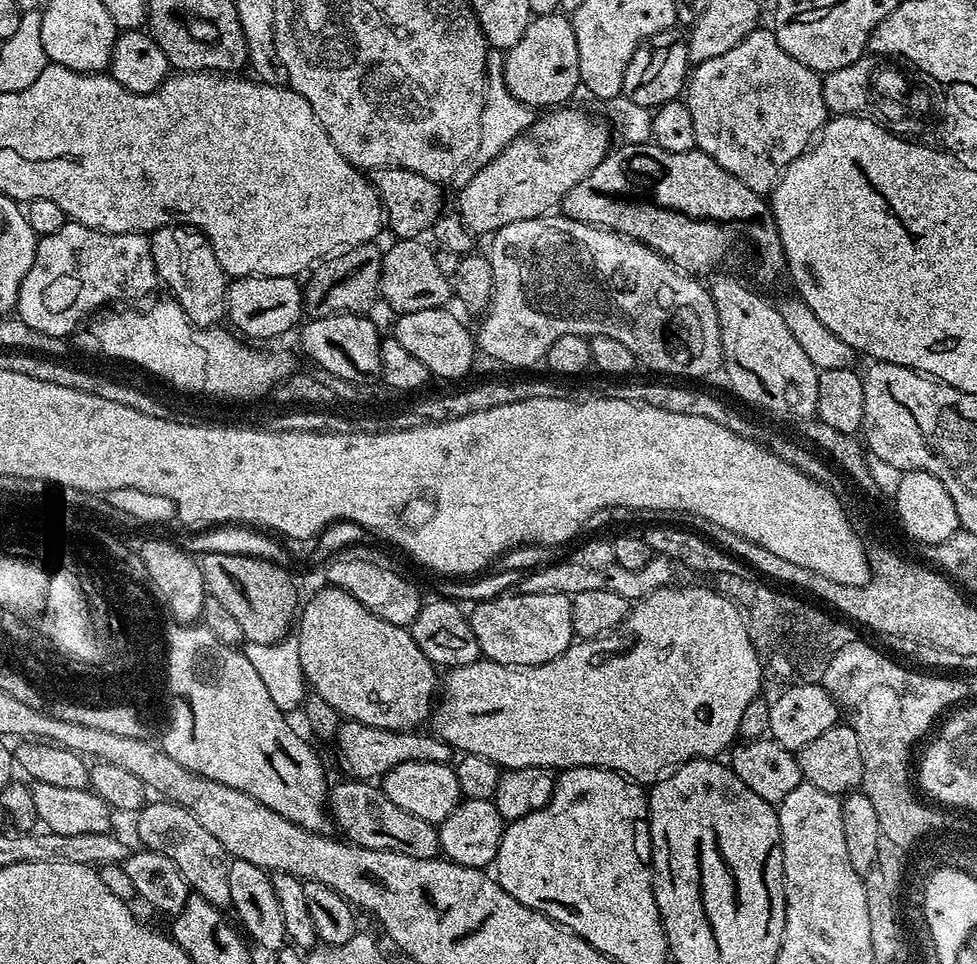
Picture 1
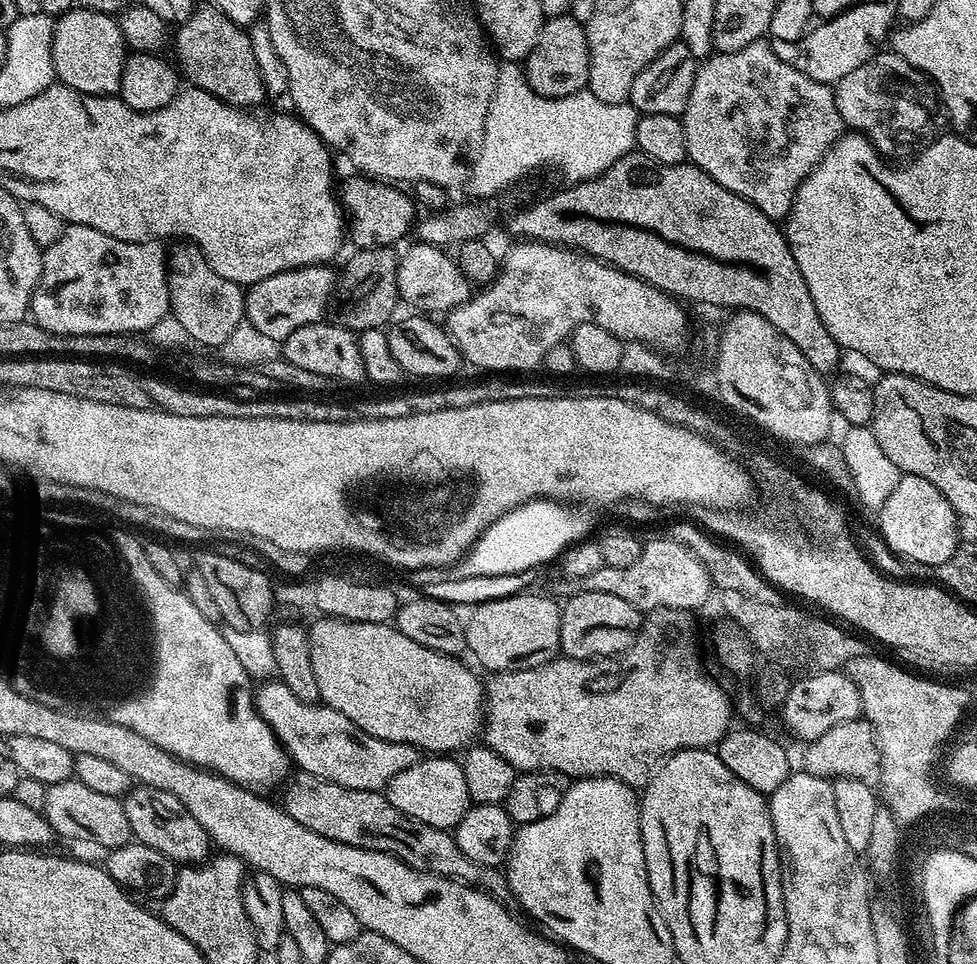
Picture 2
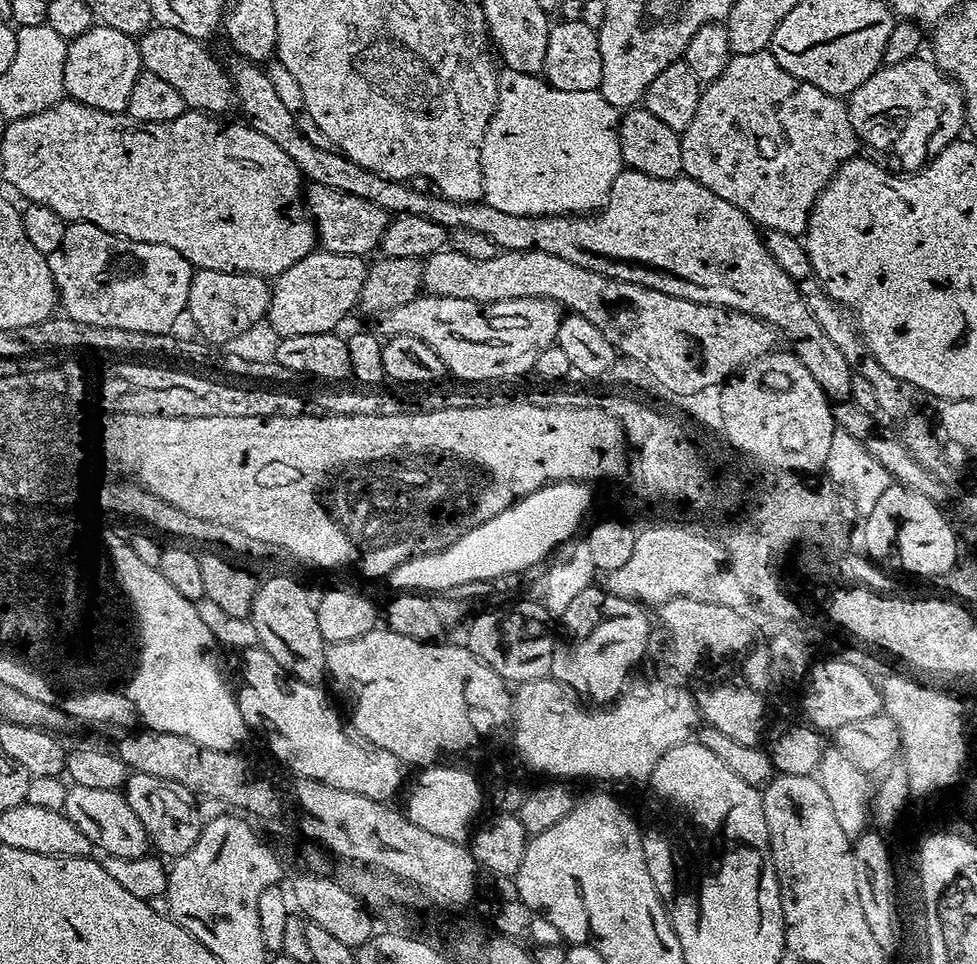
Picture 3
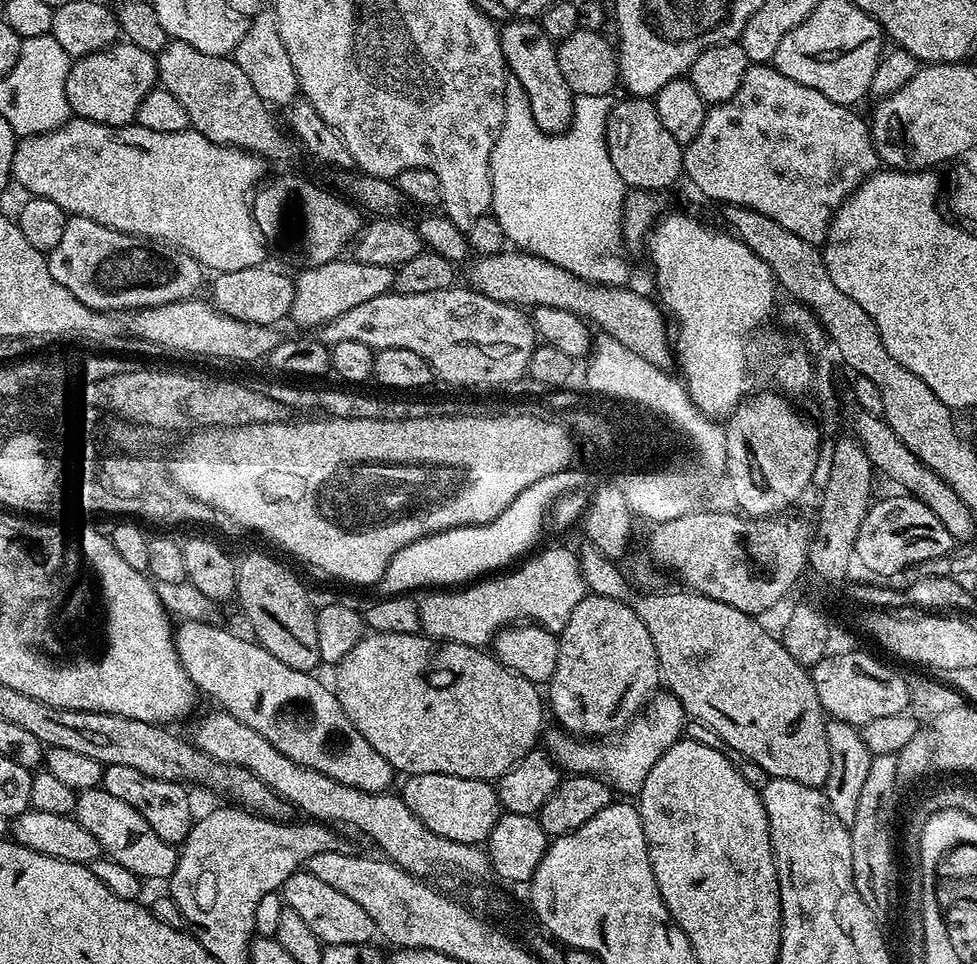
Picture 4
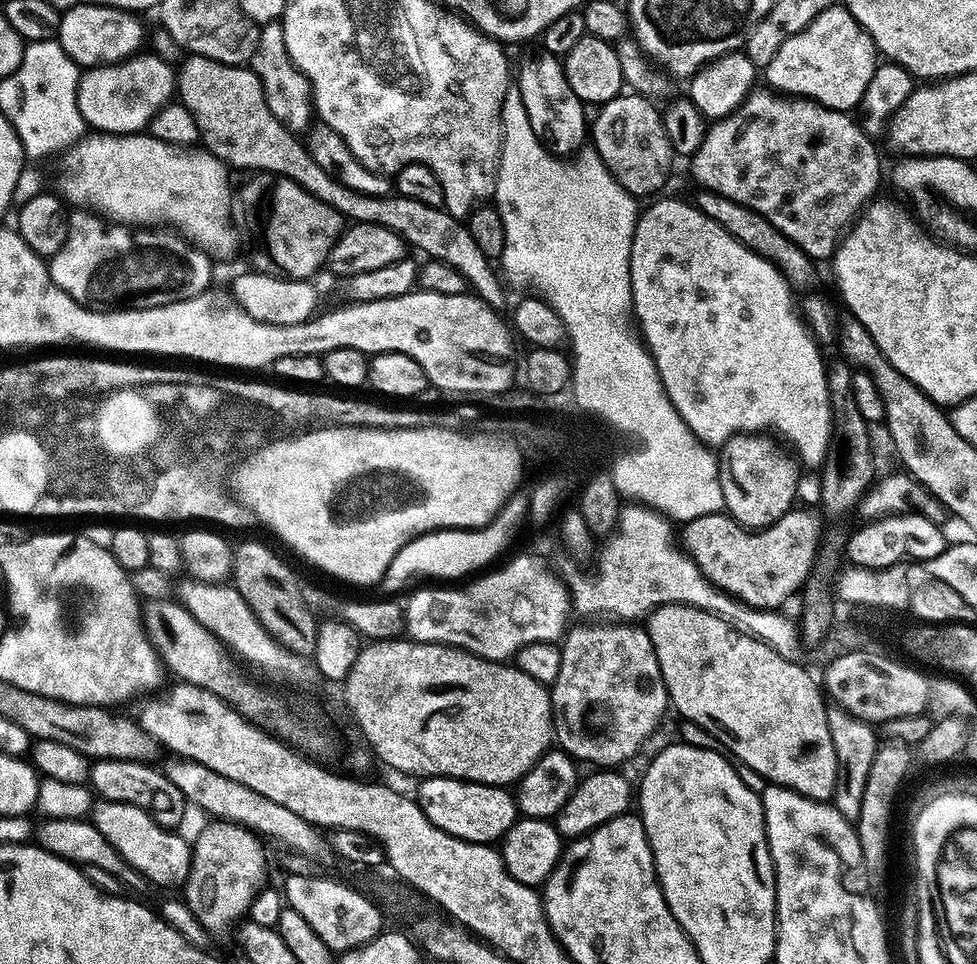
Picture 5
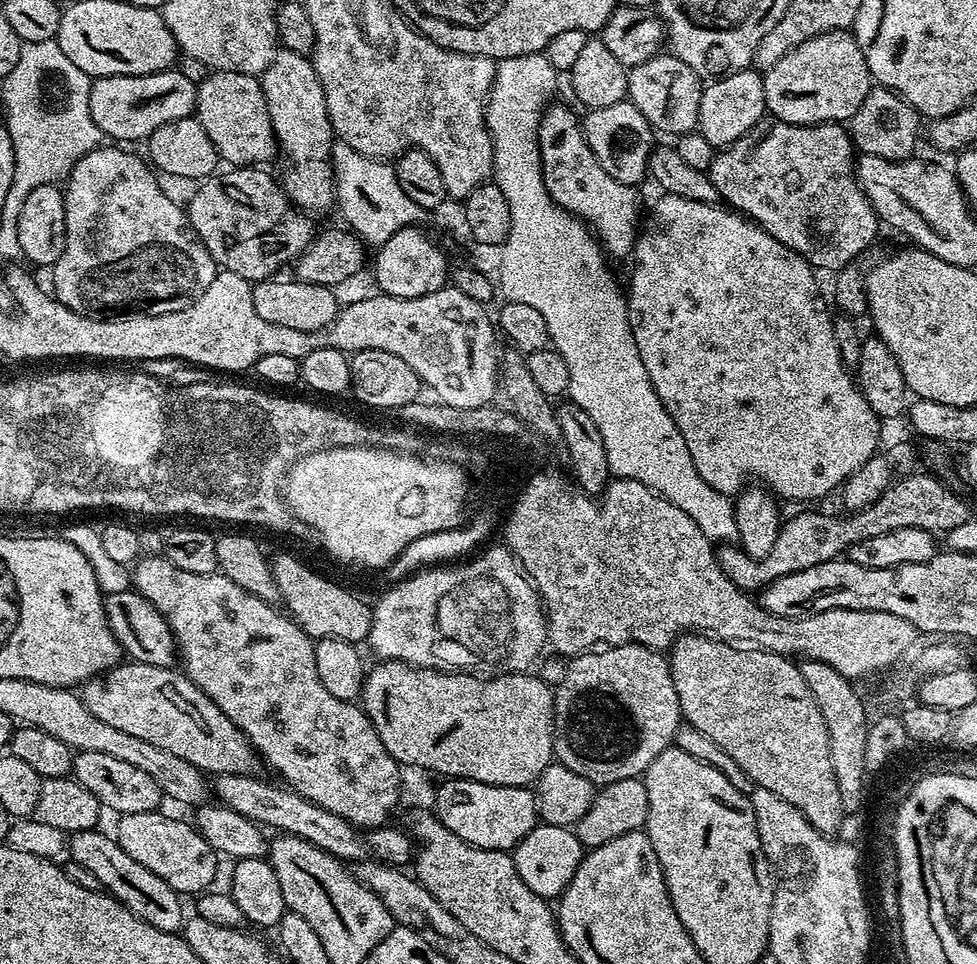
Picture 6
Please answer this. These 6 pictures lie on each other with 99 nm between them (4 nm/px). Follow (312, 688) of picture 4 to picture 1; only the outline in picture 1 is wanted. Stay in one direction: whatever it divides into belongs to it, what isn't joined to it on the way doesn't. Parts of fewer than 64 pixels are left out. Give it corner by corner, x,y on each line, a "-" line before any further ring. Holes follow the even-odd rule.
344,720
336,733
334,747
340,751
340,760
348,767
349,777
372,782
385,776
391,768
400,766
402,762
449,763
454,756
452,745
439,740
434,734
425,732
424,730
395,732
378,726
366,726
357,720

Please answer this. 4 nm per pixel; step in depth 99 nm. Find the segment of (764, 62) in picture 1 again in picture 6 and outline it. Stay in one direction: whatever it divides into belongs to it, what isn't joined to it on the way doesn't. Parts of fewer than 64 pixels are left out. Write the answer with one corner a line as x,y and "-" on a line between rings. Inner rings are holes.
773,119
771,121
772,124
768,123
761,122
757,124
751,132
745,133
744,136
738,138
728,148
717,151
713,155
712,164
708,168
707,173
710,182
714,182
721,201
729,209
735,210
743,214
747,219
759,224
775,240
782,242
782,246
786,246
790,250
797,252
802,259
812,265
813,269
832,268
831,270
839,270
846,267
847,264
853,263
853,261
860,258
860,255
871,246
872,239
876,236
876,228
878,229
878,221
875,210
870,206
866,194
860,188
860,183
856,180
854,145
851,136
848,135
847,127
840,122
833,122
831,124
791,124
790,122

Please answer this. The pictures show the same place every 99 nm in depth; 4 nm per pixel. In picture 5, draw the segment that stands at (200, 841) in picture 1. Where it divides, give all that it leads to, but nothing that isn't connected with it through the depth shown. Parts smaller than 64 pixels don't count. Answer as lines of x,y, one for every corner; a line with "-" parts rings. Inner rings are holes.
97,760
90,768
90,787
99,799
122,802
146,810
169,830
179,829
184,820
186,801
180,790
159,767
151,768
137,760

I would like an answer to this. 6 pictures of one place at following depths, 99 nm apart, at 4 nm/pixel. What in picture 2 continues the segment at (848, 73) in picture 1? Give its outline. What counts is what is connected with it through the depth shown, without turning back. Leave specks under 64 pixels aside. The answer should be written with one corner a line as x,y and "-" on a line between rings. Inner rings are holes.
881,50
858,70
846,74
834,85
836,105
845,125
869,140
881,156
904,162
929,148
941,135
942,104
927,76
898,53

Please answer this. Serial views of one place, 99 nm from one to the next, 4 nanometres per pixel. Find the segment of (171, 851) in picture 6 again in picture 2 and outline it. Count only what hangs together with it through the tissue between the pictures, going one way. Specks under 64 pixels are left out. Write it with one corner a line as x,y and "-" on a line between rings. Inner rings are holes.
74,778
48,785
43,813
57,837
85,840
88,844
97,844
101,850
117,848
133,839
130,822
126,822
123,799
110,794
98,794

